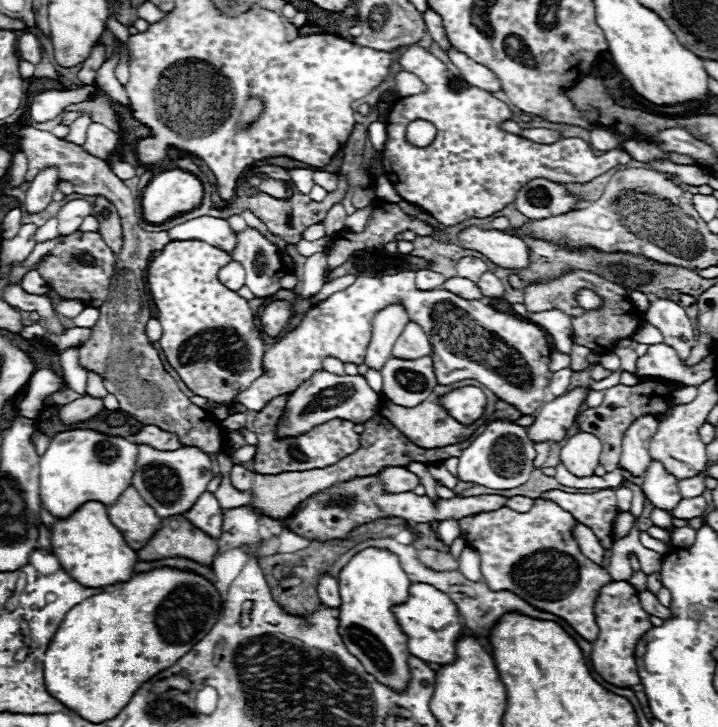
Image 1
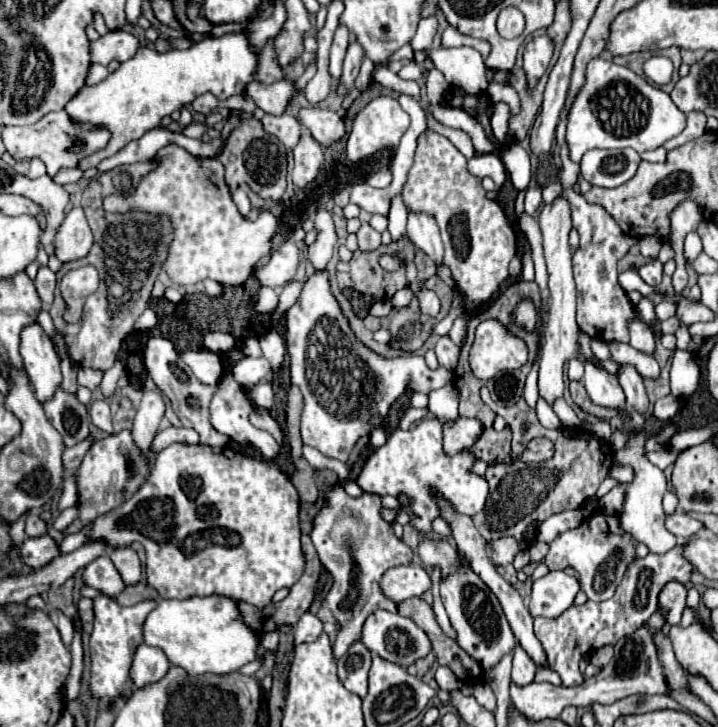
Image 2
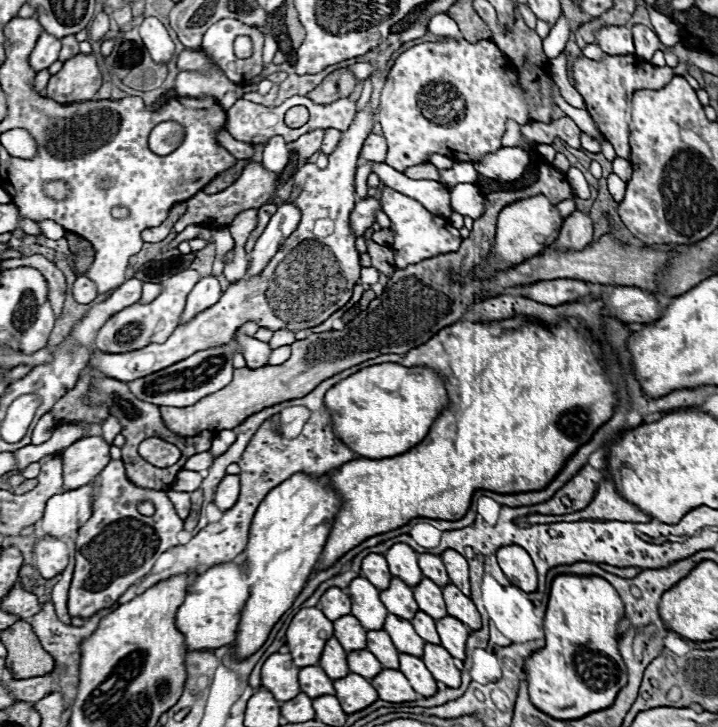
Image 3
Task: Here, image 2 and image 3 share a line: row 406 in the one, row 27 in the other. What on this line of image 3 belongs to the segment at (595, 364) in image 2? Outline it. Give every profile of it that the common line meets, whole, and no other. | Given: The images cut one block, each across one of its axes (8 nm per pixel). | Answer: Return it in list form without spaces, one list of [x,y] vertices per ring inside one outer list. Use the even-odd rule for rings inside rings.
[[[608,26],[596,32],[598,46],[610,56],[626,56],[634,54],[632,32],[626,26]]]

